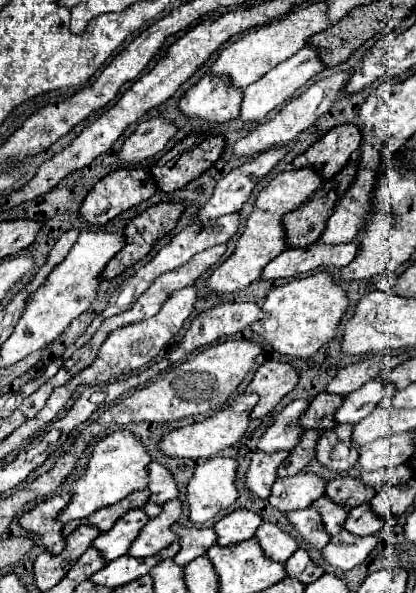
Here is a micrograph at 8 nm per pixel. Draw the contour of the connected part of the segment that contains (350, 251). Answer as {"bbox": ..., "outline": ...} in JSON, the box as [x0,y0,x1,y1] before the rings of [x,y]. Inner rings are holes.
{"bbox":[261,243,359,281],"outline":[[[311,243],[309,247],[297,247],[287,249],[279,257],[275,257],[263,271],[261,279],[273,281],[273,279],[289,279],[295,275],[309,273],[317,267],[345,267],[349,261],[355,259],[359,251],[359,243],[339,243],[339,245],[327,245],[327,243]]]}

